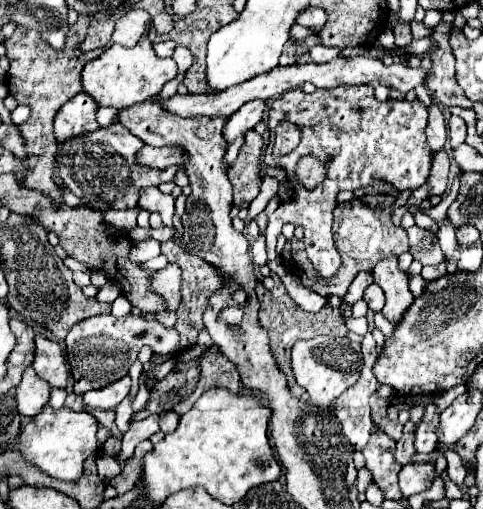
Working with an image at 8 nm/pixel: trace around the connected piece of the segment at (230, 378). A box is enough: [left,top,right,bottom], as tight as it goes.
[174,348,240,414]

